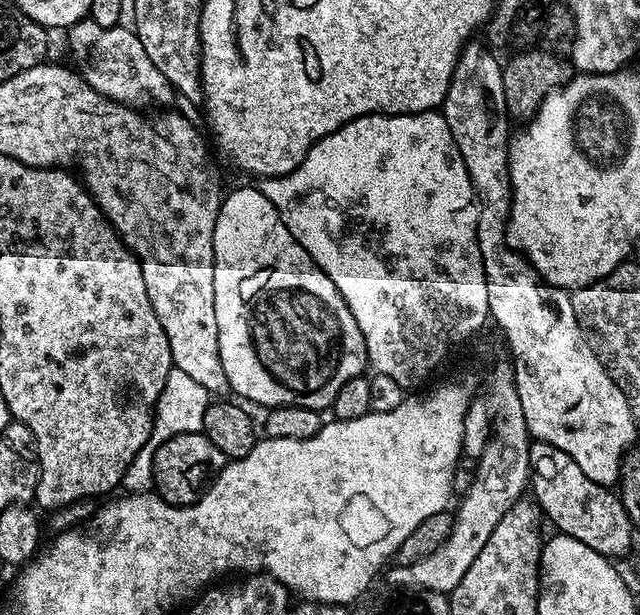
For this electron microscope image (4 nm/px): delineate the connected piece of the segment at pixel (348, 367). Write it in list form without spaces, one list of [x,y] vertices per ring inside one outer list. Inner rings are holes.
[[[255,185],[240,186],[237,190],[230,191],[229,194],[227,191],[220,204],[220,211],[214,224],[214,316],[218,320],[218,352],[222,360],[222,372],[226,372],[228,390],[236,393],[237,399],[245,398],[245,400],[240,399],[245,403],[257,402],[258,405],[264,406],[263,408],[301,406],[324,412],[331,407],[334,396],[338,396],[338,388],[342,388],[342,384],[346,384],[346,380],[361,377],[365,373],[364,369],[367,371],[370,366],[366,352],[366,340],[362,336],[362,330],[358,328],[358,320],[354,320],[354,312],[350,312],[342,292],[338,292],[338,288],[334,288],[334,280],[330,280],[330,276],[326,276],[326,272],[322,272],[322,268],[318,268],[318,264],[308,255],[306,248],[302,248],[302,244],[298,244],[298,240],[294,240],[290,228],[286,228],[282,216],[274,208],[274,204],[270,204],[270,200],[266,200],[266,196]]]

